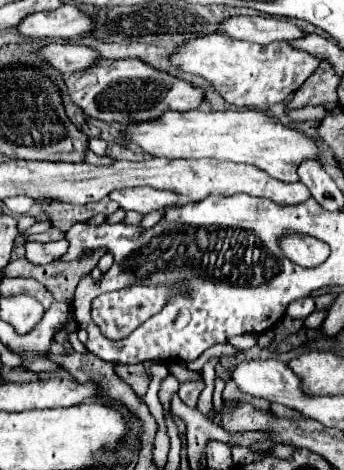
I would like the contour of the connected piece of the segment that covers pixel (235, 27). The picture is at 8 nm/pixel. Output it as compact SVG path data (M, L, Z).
M230 16L218 22L218 32L226 34L234 40L268 44L276 40L292 40L300 38L304 30L292 22L264 16Z

